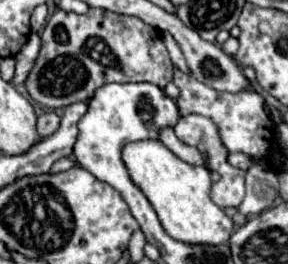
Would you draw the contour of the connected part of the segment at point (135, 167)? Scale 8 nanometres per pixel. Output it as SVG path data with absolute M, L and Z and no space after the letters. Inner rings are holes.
M134 141L122 149L122 163L130 181L146 195L166 233L184 243L226 243L232 219L210 201L210 173L176 157L162 141Z

